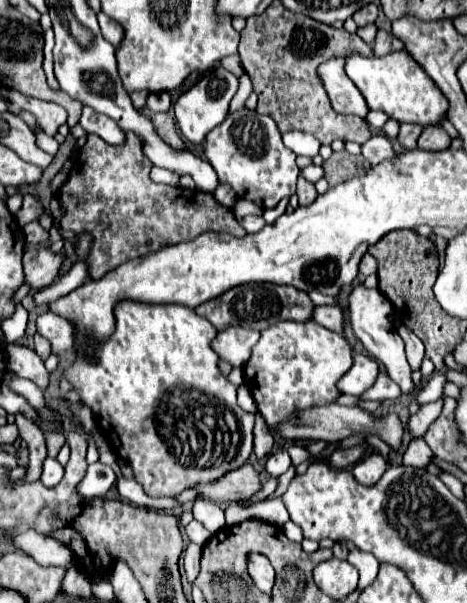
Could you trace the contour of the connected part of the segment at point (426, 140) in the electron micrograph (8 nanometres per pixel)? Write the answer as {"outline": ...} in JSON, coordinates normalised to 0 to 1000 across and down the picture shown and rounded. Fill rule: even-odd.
{"outline":[[[908,211],[895,227],[895,247],[904,250],[951,250],[964,244],[964,227],[942,211]]]}

